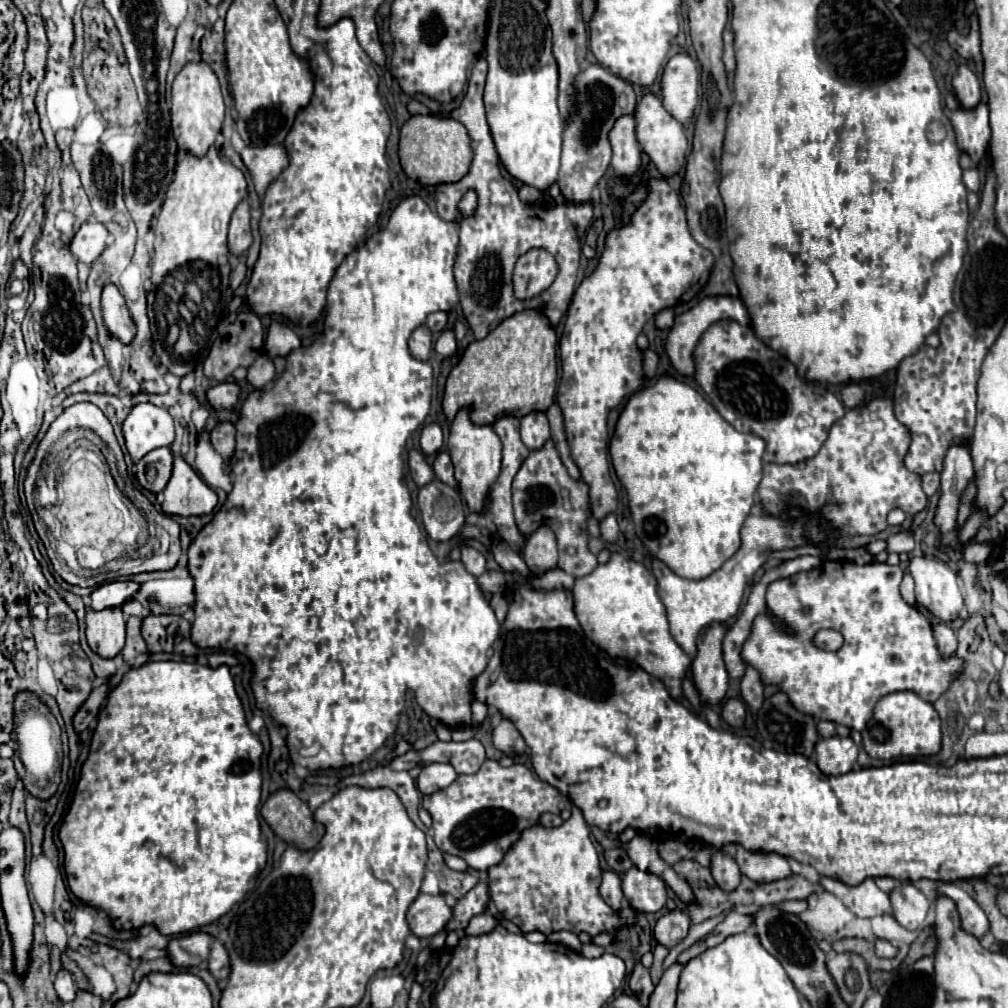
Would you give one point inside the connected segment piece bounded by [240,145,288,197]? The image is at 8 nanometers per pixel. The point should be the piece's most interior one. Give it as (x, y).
(264, 163)

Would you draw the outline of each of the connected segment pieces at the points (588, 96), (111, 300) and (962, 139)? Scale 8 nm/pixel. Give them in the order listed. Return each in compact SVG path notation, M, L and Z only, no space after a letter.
M590 65L576 77L578 103L570 121L564 125L564 147L558 187L568 203L586 203L592 189L610 165L612 149L608 143L608 131L620 115L632 115L636 109L636 93L632 85L618 75L610 73L602 65Z
M108 283L102 287L102 317L104 325L112 335L116 335L122 343L130 343L134 339L136 327L128 313L126 301L116 285Z
M981 102L974 110L944 109L946 117L950 119L956 141L960 151L968 153L974 163L980 163L980 159L986 153L986 145L990 141L989 109L986 103Z

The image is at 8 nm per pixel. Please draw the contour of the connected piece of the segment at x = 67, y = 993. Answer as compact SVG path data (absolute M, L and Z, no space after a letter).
M58 971L56 979L54 979L54 989L56 989L56 995L60 997L62 1003L70 1003L74 1001L76 997L76 987L74 987L74 979L68 971Z

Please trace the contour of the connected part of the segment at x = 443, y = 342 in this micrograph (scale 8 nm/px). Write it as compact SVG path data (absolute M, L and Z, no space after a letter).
M450 329L442 331L442 335L438 337L434 349L436 349L436 353L440 353L442 357L450 357L450 355L456 351L456 339L454 339L454 333L452 333Z

